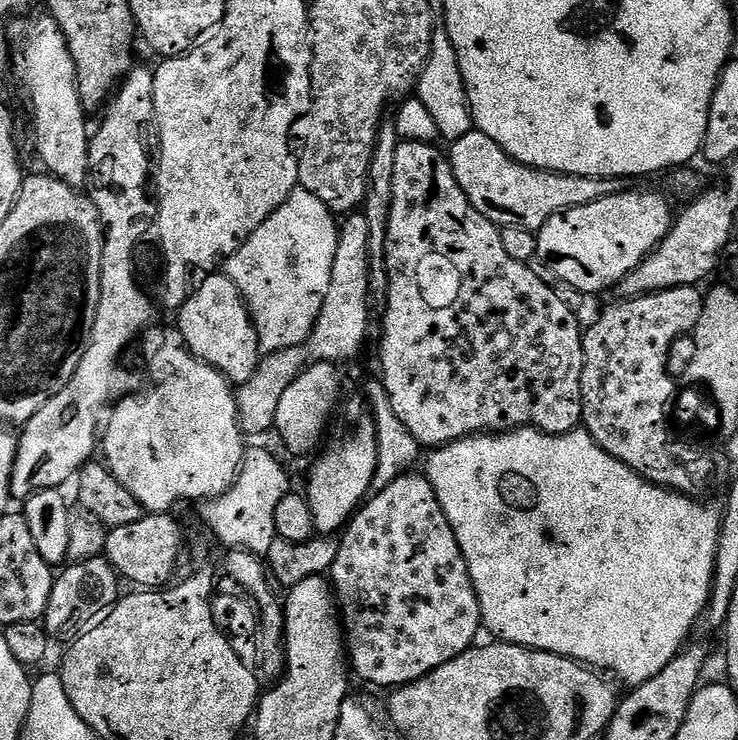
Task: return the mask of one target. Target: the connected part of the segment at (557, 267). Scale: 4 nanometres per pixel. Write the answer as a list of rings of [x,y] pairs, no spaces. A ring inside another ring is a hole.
[[[625,190],[598,202],[590,202],[586,206],[568,208],[565,212],[554,214],[536,233],[536,260],[554,270],[554,274],[562,282],[574,286],[574,290],[579,292],[591,294],[604,292],[607,288],[615,289],[620,280],[630,274],[630,270],[637,268],[668,237],[673,219],[672,204],[662,193]]]

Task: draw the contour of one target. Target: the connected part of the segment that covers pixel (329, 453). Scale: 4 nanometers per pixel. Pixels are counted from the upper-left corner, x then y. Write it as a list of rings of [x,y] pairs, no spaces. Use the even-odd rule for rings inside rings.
[[[371,415],[362,417],[341,440],[336,440],[308,468],[306,497],[313,526],[320,534],[336,534],[363,505],[378,466],[378,438]]]

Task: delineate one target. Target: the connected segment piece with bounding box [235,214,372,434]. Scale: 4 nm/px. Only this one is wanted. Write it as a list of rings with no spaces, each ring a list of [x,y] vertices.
[[[362,214],[349,215],[345,220],[348,221],[340,224],[338,254],[334,254],[334,274],[330,274],[330,291],[326,294],[326,302],[322,302],[322,314],[318,314],[318,322],[308,335],[306,347],[287,348],[265,355],[254,370],[254,378],[239,385],[235,393],[240,426],[245,433],[269,431],[273,427],[275,408],[283,391],[304,372],[310,361],[339,365],[339,360],[354,359],[368,340],[368,327],[372,324],[372,312],[368,309],[370,225]]]

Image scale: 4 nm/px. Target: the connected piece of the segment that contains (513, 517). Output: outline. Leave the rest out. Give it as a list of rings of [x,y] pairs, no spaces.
[[[536,428],[511,429],[499,434],[473,434],[429,451],[427,456],[426,475],[430,486],[434,486],[434,494],[438,494],[438,502],[442,502],[442,510],[454,530],[454,538],[458,538],[458,546],[462,546],[462,554],[478,594],[483,627],[487,631],[489,628],[497,641],[579,660],[593,669],[613,672],[608,674],[617,681],[625,680],[628,686],[645,684],[654,678],[654,674],[662,671],[688,643],[712,593],[722,519],[719,507],[707,508],[704,505],[707,503],[699,499],[651,484],[598,447],[584,428],[556,436]]]

